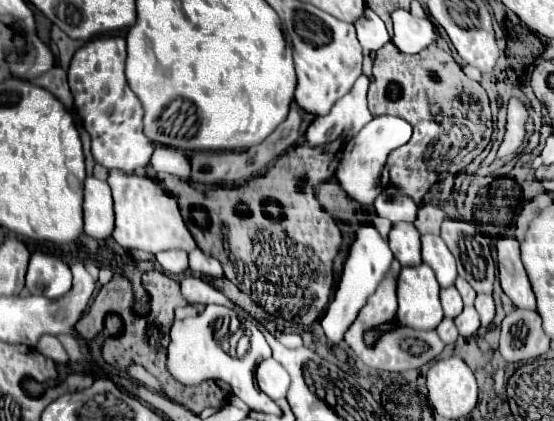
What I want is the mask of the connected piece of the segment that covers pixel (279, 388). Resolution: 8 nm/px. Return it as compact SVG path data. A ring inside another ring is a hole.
M264 359L258 365L256 381L258 381L258 387L274 401L286 397L286 391L290 387L288 371L278 361L274 361L274 359Z

